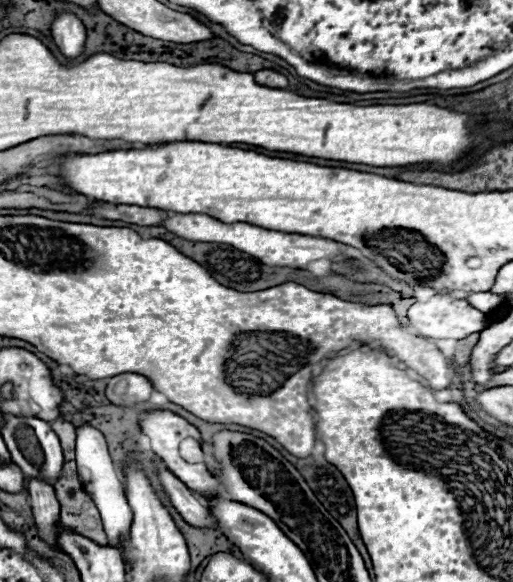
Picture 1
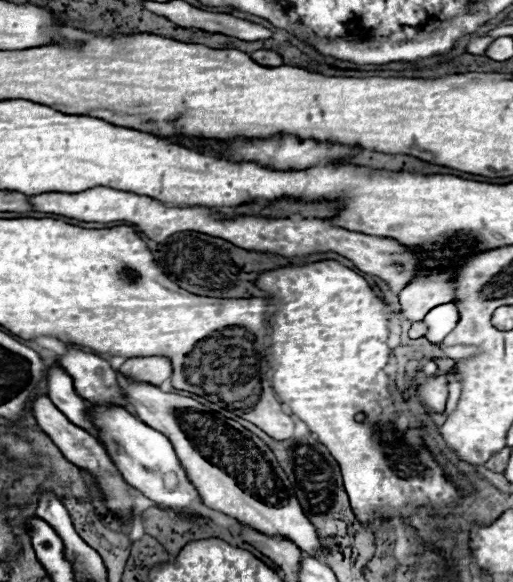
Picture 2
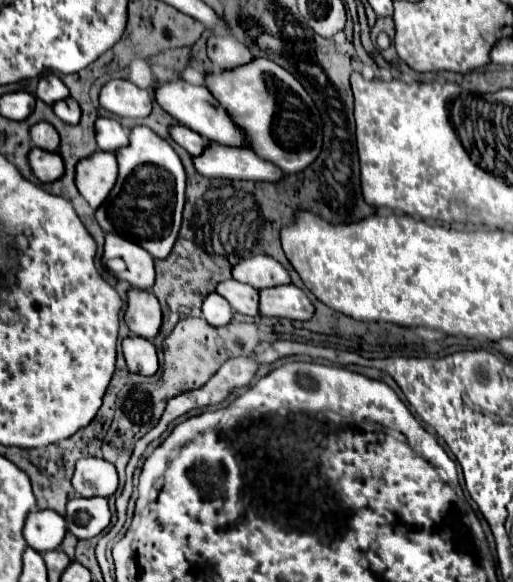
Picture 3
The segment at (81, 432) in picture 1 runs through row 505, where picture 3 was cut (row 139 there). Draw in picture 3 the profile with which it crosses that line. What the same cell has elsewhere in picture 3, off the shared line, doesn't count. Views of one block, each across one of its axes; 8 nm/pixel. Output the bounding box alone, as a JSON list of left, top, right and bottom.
[96,118,128,152]

